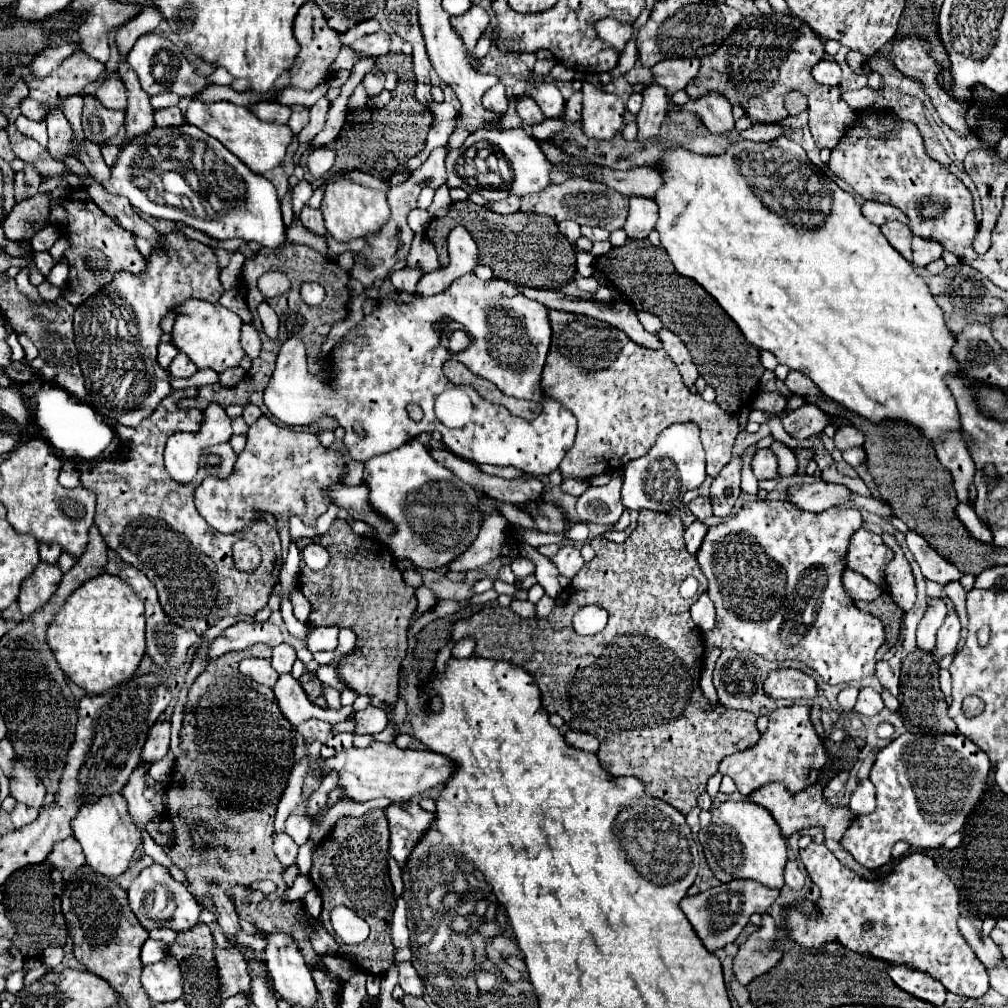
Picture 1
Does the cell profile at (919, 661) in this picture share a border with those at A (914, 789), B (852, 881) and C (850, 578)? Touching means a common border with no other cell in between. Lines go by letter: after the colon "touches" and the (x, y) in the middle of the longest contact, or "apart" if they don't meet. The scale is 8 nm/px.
A: touches (931, 734)
B: apart
C: apart

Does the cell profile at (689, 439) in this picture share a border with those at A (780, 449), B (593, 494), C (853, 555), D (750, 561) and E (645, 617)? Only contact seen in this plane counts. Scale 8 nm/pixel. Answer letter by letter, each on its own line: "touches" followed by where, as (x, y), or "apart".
A: apart
B: touches (620, 492)
C: apart
D: apart
E: touches (654, 510)

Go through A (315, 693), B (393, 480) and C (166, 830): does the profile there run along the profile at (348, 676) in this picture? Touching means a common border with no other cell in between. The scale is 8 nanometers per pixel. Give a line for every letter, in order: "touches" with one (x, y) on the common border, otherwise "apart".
A: apart
B: touches (391, 552)
C: apart

